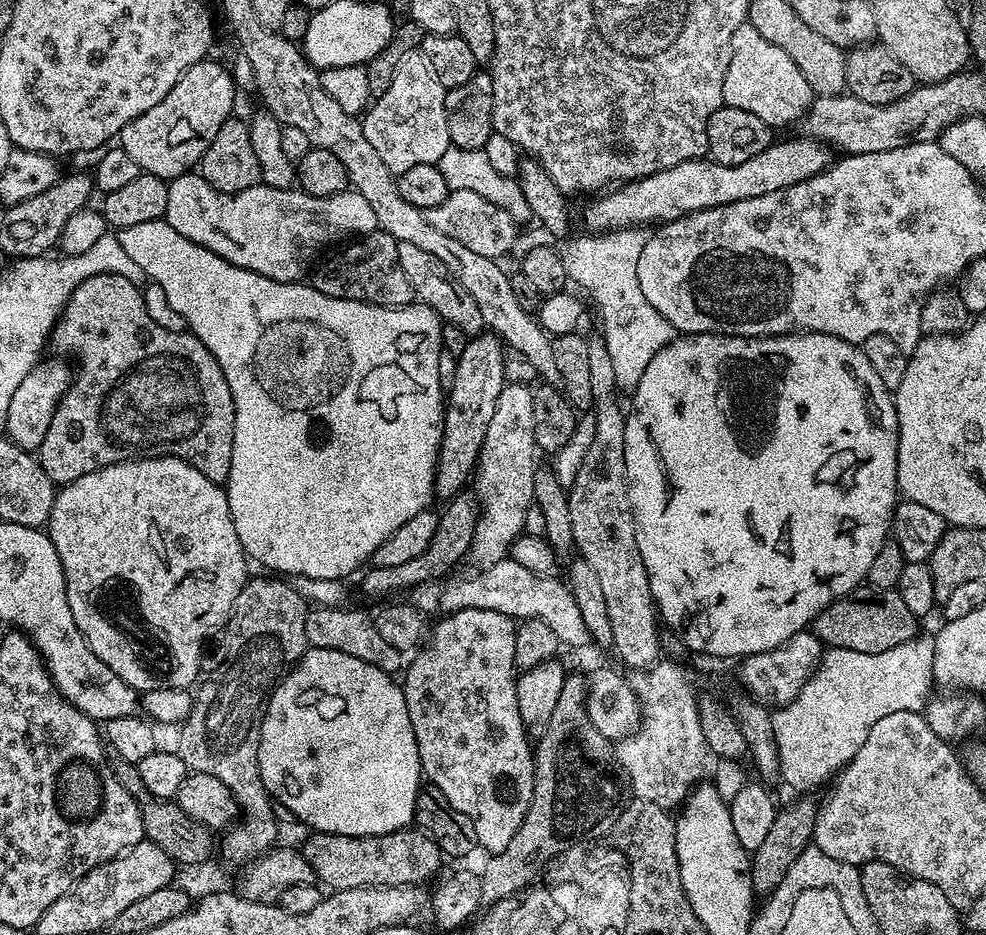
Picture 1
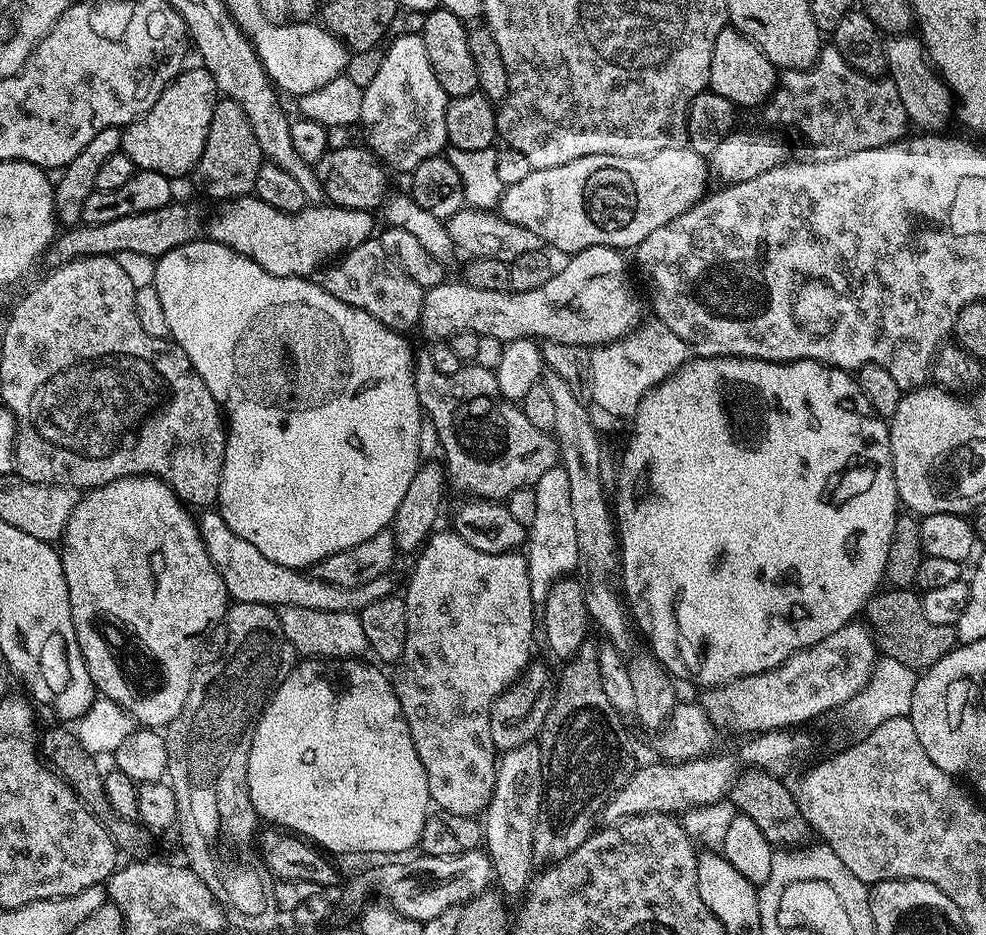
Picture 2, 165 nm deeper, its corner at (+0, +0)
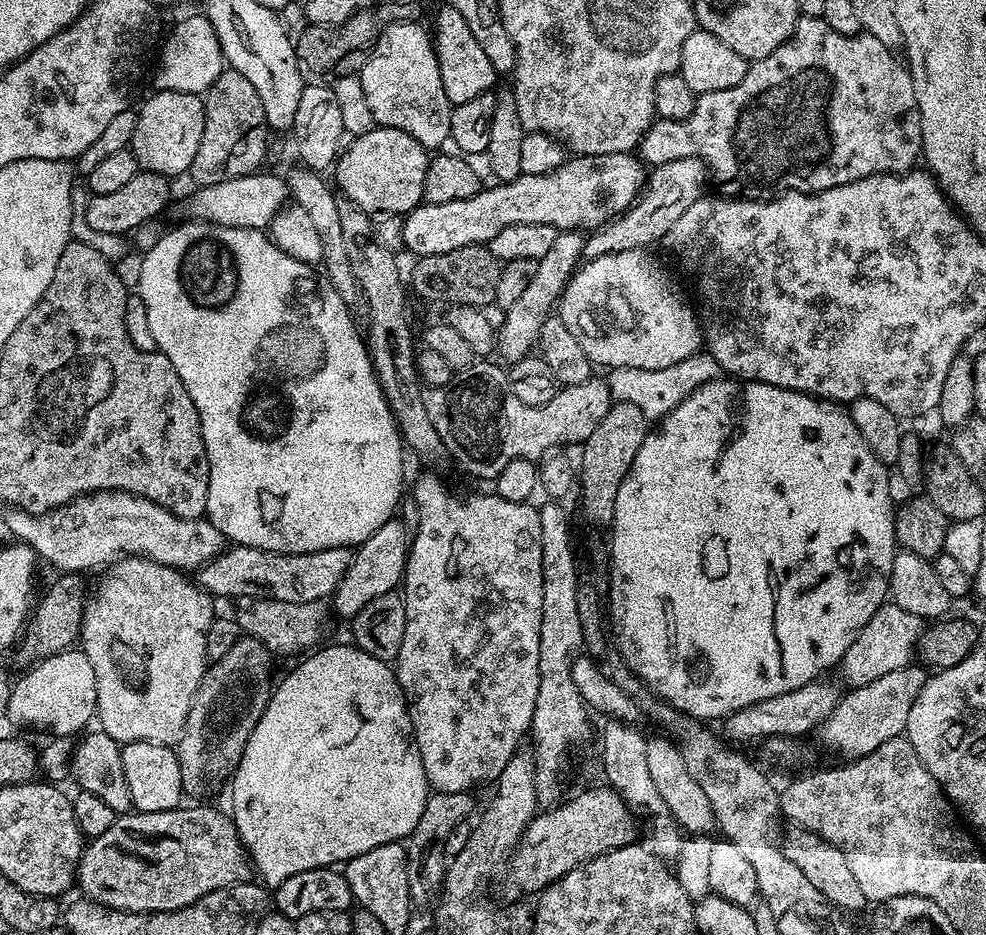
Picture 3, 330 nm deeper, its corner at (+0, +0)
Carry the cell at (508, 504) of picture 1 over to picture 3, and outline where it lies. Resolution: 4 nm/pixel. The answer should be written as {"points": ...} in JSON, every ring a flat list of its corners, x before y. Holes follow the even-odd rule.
{"points":[[580,230,557,231,549,252,542,254,542,258,536,261,534,278,530,278,530,286,526,286,526,290,518,297,518,302,514,302,514,306,510,306,503,313,504,321,499,321,496,347,501,361,508,360,509,365,514,365,519,360,533,355,540,342,542,322,546,322,548,317,553,315,561,292,568,285,568,279,572,277,584,257,585,239,585,233]]}

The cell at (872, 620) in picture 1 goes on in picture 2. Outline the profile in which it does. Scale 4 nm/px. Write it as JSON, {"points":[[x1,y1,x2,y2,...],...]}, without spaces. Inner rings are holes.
{"points":[[889,587,888,592,884,591,877,591,875,596,871,596,864,606,863,615,872,629,872,635,876,637,877,649,887,659,902,662,902,666,923,670,946,658,946,654,957,647,955,627,931,623,922,611,920,596,912,588]]}

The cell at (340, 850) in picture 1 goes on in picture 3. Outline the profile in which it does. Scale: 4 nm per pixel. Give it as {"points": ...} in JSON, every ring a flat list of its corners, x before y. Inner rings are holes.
{"points":[[181,806,174,810,162,810,161,812,137,812,133,810,127,814,117,815,114,826,110,826,110,830,106,830,106,834,91,837,87,841,84,852,80,855,78,888,84,891,81,893,87,899,114,910,122,910,123,912,173,912,198,902,198,898,202,898,219,888,251,881,253,876,254,869,244,851,244,845,240,843,236,823,232,821,231,815,227,811,219,812,216,808,187,808,187,806]]}

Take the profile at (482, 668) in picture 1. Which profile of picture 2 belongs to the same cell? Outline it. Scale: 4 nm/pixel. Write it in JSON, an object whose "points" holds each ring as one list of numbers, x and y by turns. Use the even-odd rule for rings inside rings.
{"points":[[433,531,432,535,425,540,423,548,415,553,416,565,413,566,412,573,408,576,408,589,402,592,402,599,406,606,406,618,408,619,406,622,406,650,402,650,402,658,395,669,397,672,396,676,394,675,394,687,398,694,398,702,402,706,402,714,410,726,410,734,414,738,418,758,422,758,422,766,426,770,426,782,431,803,441,812,476,818,483,813,490,802,492,791,496,785,496,765,498,763,498,753,490,738,488,710,485,706,491,704,505,688,509,688,533,659,532,631,537,631,538,628,538,612,531,602,527,558,523,551,486,553,482,550,474,550,474,546,470,546,454,531,440,531]]}

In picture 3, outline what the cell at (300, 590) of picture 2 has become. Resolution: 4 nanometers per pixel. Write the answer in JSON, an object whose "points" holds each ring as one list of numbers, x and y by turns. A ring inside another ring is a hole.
{"points":[[90,492,87,496,80,496,69,504,63,504,61,508,37,516,21,508,9,507,7,511,4,524,16,535,13,537,19,543,29,544,43,563,45,560,46,563,53,564,57,568,55,571,60,574,88,574,91,568,103,569,125,554,145,556,148,560,165,564,167,568,199,570,212,563,226,548,223,534,206,518,178,518,170,510,132,492]]}

